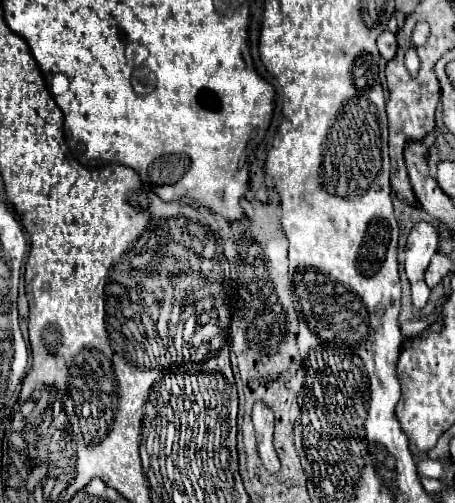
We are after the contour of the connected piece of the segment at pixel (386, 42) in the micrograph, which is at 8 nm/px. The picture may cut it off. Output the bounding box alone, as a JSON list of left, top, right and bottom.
[376,31,398,61]

